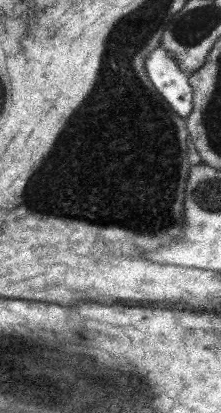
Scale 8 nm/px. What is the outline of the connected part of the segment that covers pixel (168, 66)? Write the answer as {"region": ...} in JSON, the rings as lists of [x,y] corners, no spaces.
{"region":[[[159,45],[145,62],[145,71],[162,98],[182,117],[193,109],[193,94],[189,75],[182,71],[180,62],[164,46]]]}

